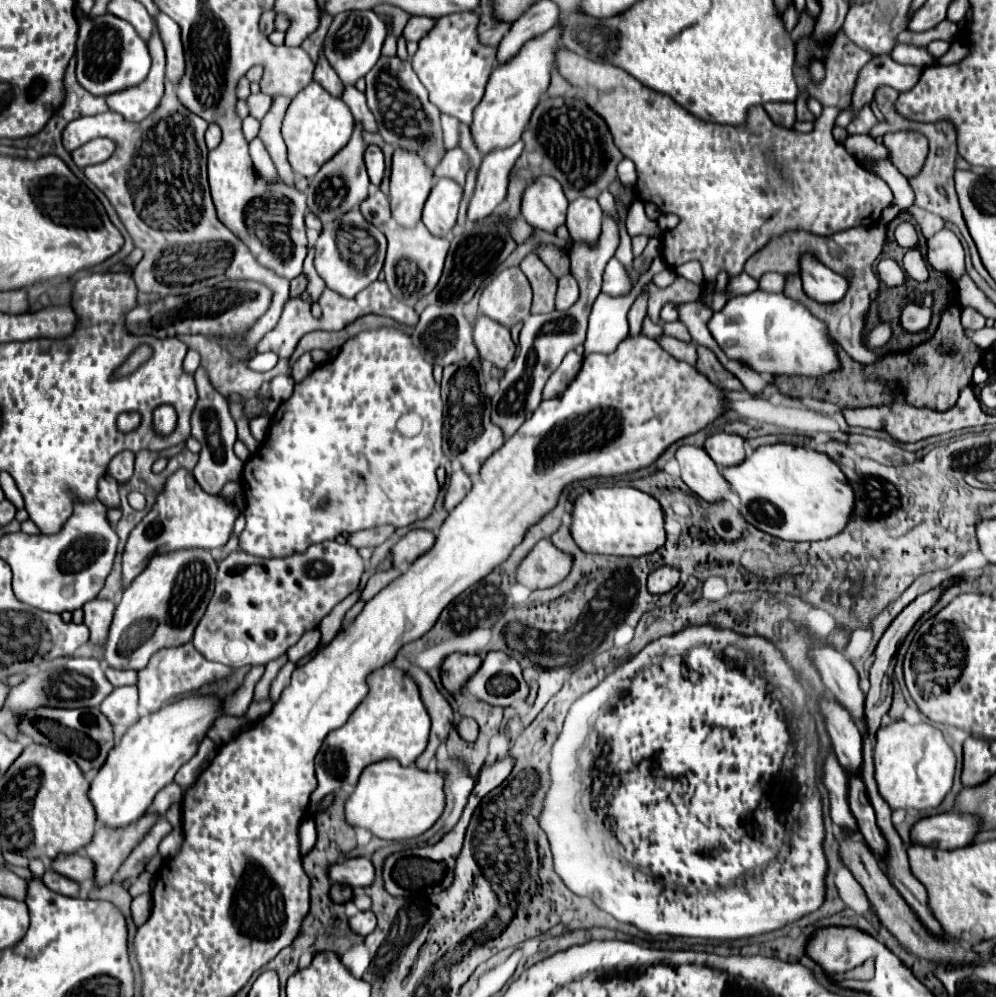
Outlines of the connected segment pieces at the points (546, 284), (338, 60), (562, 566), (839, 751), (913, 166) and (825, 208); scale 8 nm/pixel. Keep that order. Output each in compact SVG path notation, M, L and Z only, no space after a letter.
M528 254L522 262L520 262L522 272L526 274L526 278L532 284L534 290L534 302L532 302L532 312L540 314L540 312L552 312L554 310L554 296L556 296L556 286L558 280L556 276L544 266L544 262L534 256Z
M348 10L334 16L324 40L324 54L344 84L354 84L378 62L386 38L386 24L374 10Z
M542 538L520 562L516 580L530 590L550 588L562 582L572 566L572 558L560 552L548 538Z
M822 700L820 708L826 718L828 734L832 738L832 746L834 746L840 766L848 774L862 776L860 774L860 766L862 766L862 732L860 732L860 728L854 724L852 716L838 702Z
M897 132L884 134L884 144L890 150L890 160L904 176L918 174L926 160L929 145L927 138L919 132Z
M560 50L556 58L560 74L570 84L588 90L586 100L590 108L606 120L620 152L636 164L640 178L640 188L636 184L638 196L643 202L654 202L660 212L676 214L680 218L678 228L664 232L662 236L662 258L670 268L698 260L702 264L706 284L714 284L720 270L724 270L728 278L742 274L746 260L764 248L772 238L794 230L804 230L816 236L832 236L834 232L860 226L865 219L868 224L875 224L882 210L892 204L888 184L870 174L842 144L834 140L832 126L840 114L840 108L828 106L816 120L816 128L808 134L776 126L762 106L752 108L748 124L744 126L712 124L696 120L672 98L642 86L628 72L612 64L592 62L570 50Z

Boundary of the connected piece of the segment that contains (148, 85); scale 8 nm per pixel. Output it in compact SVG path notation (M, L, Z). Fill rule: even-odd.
M156 30L148 42L148 50L152 56L152 68L150 68L150 74L146 76L146 80L138 86L132 86L132 88L106 96L110 110L122 114L126 120L142 122L158 106L158 102L164 96L166 54L163 42Z

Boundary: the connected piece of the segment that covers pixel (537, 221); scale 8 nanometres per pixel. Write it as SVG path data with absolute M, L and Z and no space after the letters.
M538 176L522 192L522 216L530 226L554 232L566 220L568 200L560 182L552 176Z

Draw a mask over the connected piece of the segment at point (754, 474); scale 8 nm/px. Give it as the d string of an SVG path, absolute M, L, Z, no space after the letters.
M760 446L744 462L722 468L722 474L740 498L742 518L782 540L810 542L832 538L846 526L854 506L854 492L836 462L802 446Z

